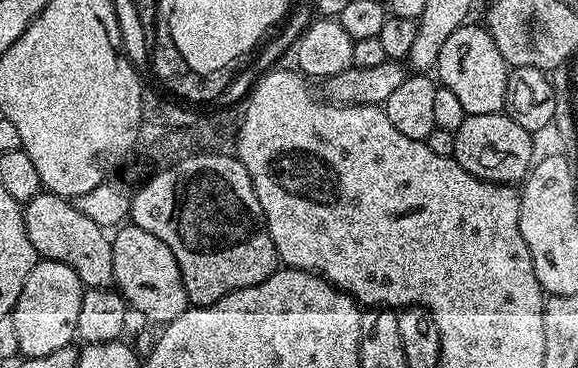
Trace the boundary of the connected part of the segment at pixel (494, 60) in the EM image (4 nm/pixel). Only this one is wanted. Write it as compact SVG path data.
M465 24L452 32L449 40L445 40L441 48L441 56L437 56L438 81L449 92L457 95L457 100L468 114L500 113L505 104L505 84L507 83L507 62L497 52L497 44L493 44L493 36L487 31L486 25L471 26Z

